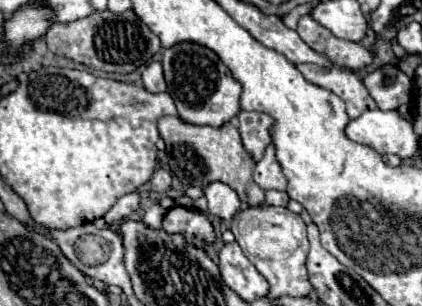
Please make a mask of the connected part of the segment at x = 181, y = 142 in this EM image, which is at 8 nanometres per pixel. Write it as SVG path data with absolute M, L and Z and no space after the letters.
M164 116L158 120L158 130L166 142L170 170L174 176L180 178L180 182L206 188L210 182L220 180L228 184L232 190L236 190L240 200L246 202L248 206L260 206L264 202L264 190L252 180L254 162L246 154L240 140L240 132L234 124L226 122L220 128L192 126L188 122L182 122L182 118L178 116Z

